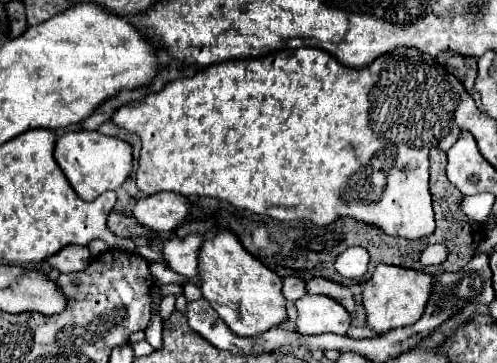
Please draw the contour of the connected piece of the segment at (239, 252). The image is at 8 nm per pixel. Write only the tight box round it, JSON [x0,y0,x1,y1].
[200,230,286,336]

